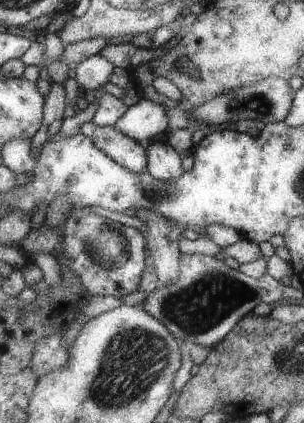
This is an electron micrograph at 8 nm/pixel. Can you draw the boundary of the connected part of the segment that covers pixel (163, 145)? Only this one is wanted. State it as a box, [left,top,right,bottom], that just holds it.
[145,138,183,182]

